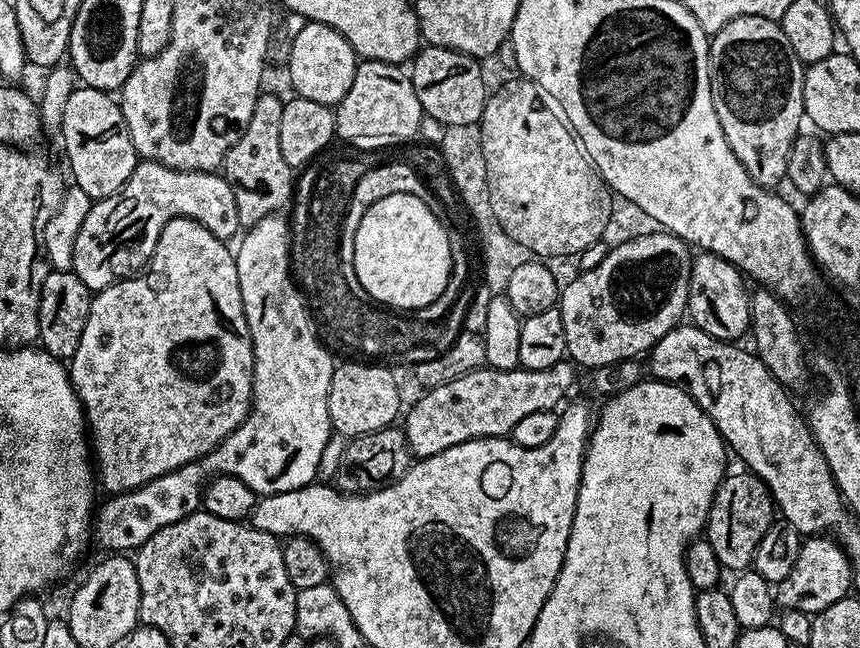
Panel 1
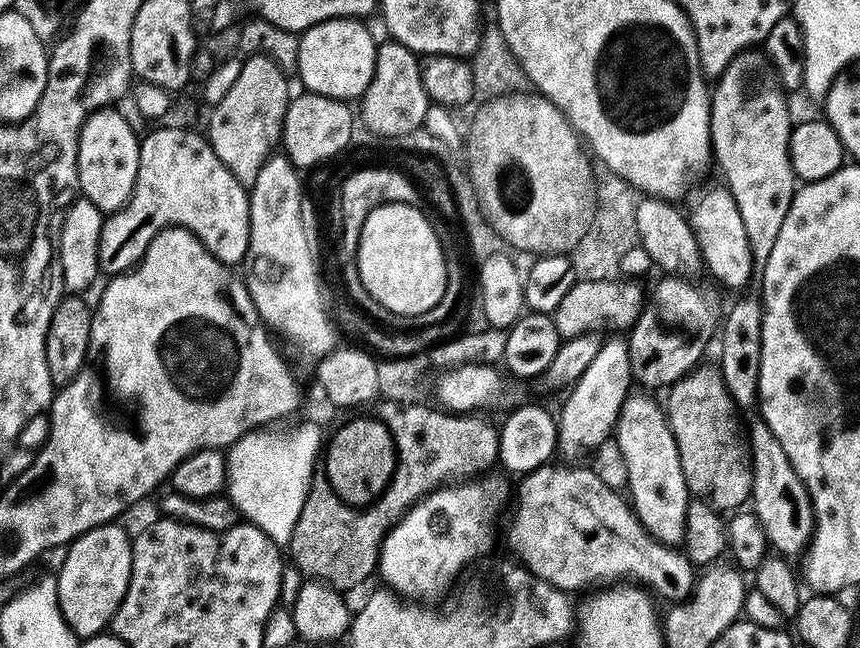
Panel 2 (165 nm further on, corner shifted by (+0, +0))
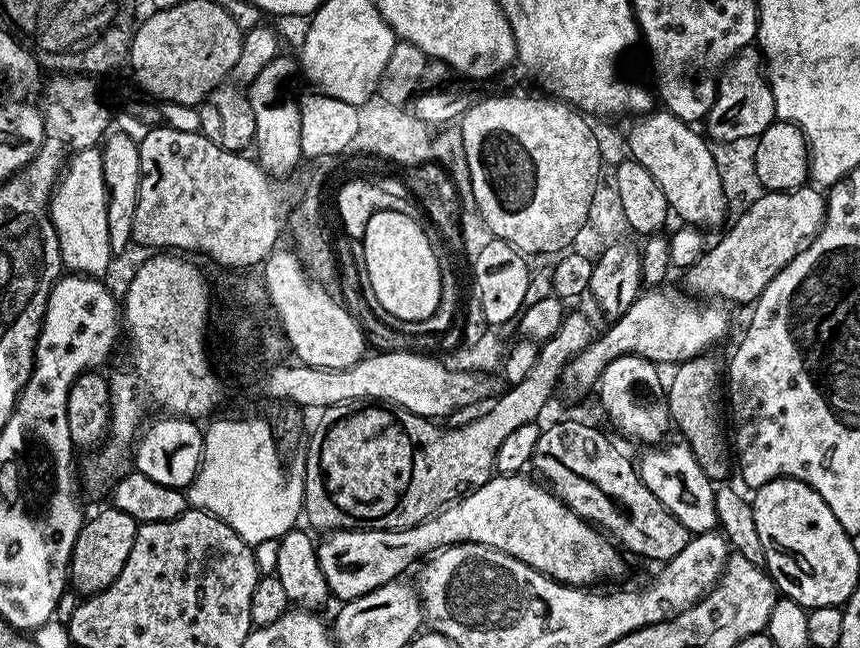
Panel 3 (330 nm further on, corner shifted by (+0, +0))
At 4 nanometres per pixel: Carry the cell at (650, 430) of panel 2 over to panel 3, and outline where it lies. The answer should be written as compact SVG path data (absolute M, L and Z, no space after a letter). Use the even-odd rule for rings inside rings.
M619 356L604 367L598 381L605 414L616 423L622 435L641 440L644 446L659 445L670 429L666 384L660 381L660 372L657 365L641 356Z

